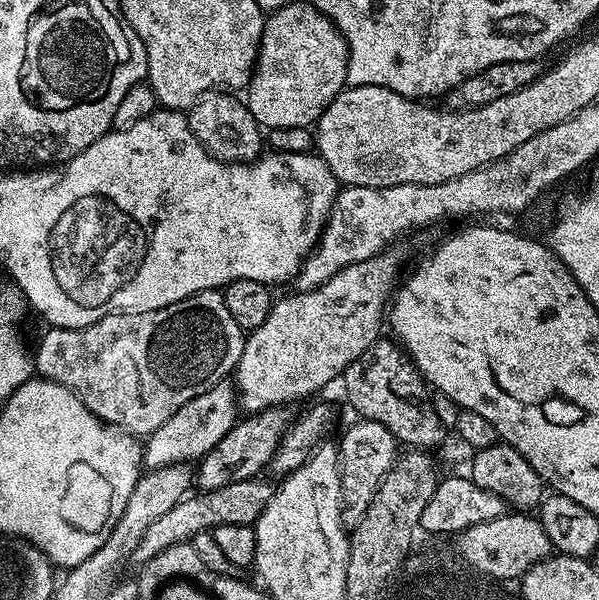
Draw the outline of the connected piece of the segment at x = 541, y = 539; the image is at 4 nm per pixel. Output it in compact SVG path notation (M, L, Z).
M507 511L501 517L488 519L488 523L476 523L476 527L468 527L457 534L456 547L468 547L468 557L478 565L478 569L486 569L486 573L498 573L499 578L508 583L513 582L513 577L514 580L521 578L523 573L552 553L541 521L526 511Z

